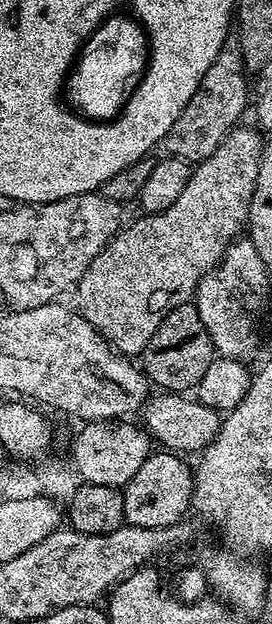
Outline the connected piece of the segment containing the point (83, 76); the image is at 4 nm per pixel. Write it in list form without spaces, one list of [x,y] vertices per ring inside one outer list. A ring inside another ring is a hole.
[[[112,16],[106,18],[96,30],[92,32],[84,42],[82,50],[77,55],[77,61],[73,69],[65,79],[65,102],[80,118],[106,122],[114,119],[116,115],[126,106],[131,99],[131,93],[143,79],[147,70],[147,59],[149,57],[149,39],[147,31],[134,17]]]

